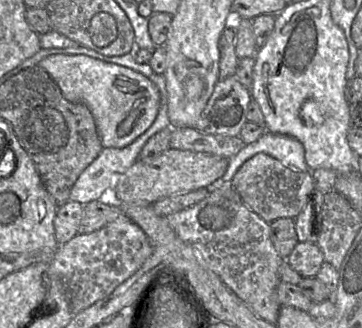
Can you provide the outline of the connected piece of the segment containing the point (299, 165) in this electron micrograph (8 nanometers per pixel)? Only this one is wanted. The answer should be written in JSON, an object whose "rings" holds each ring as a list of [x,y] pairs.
{"rings":[[[266,131],[256,142],[245,145],[236,155],[229,158],[226,172],[221,181],[232,180],[236,171],[258,153],[270,155],[293,171],[313,171],[309,169],[305,161],[305,149],[300,141],[291,136]]]}

